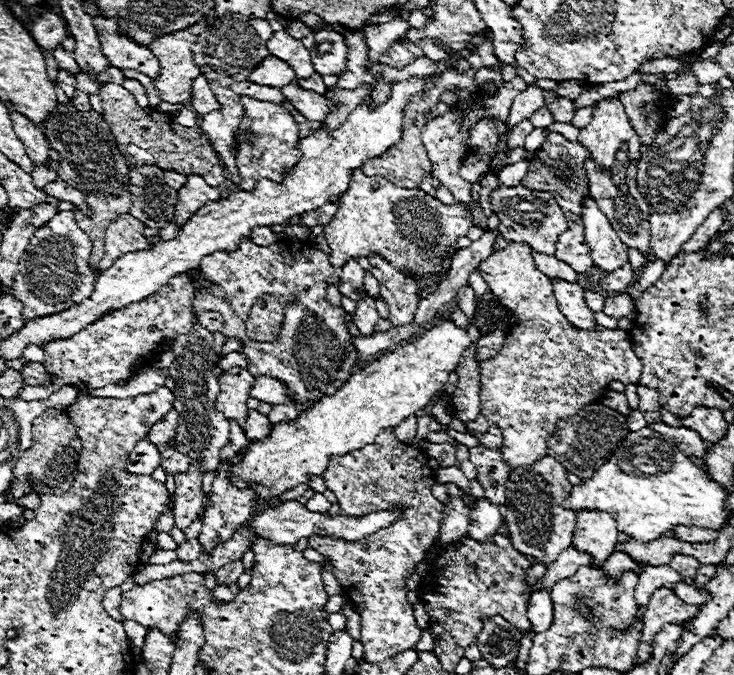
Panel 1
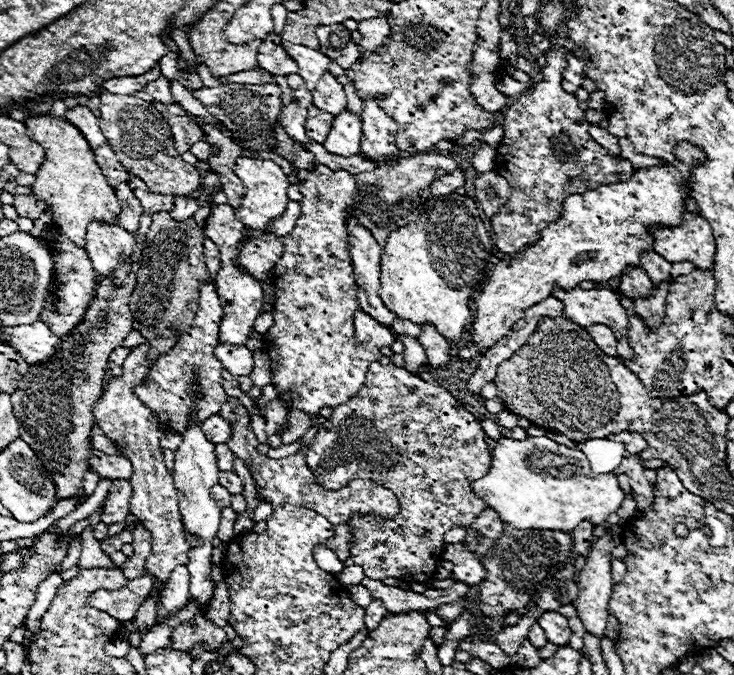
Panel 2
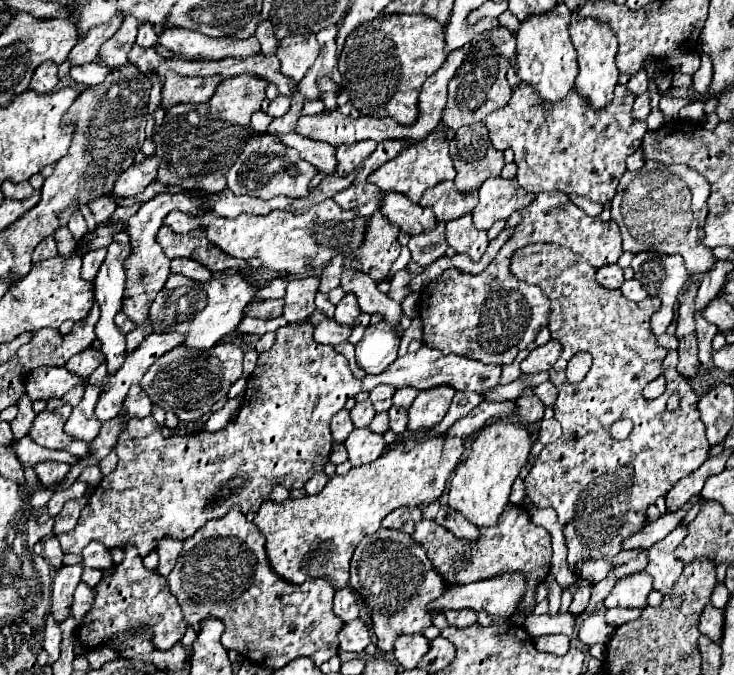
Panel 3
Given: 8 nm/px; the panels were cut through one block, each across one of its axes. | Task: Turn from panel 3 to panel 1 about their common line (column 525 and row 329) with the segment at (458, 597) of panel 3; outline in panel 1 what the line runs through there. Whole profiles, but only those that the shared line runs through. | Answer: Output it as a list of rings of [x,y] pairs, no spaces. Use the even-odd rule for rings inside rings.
[[[554,278],[552,282],[554,282],[554,288],[556,288],[556,300],[560,304],[560,310],[564,312],[570,326],[580,328],[580,330],[596,328],[598,324],[594,320],[594,312],[586,304],[584,288],[574,284],[574,282],[560,280],[560,278]]]

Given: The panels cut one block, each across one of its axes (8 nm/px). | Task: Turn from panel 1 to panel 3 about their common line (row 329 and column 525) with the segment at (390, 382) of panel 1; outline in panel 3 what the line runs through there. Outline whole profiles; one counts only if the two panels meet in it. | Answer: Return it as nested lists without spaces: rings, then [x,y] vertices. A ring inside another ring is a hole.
[[[498,422],[480,432],[476,442],[472,444],[472,454],[466,462],[462,462],[450,482],[448,492],[448,506],[466,516],[472,524],[478,528],[494,526],[498,522],[498,516],[508,504],[510,488],[514,480],[518,478],[518,472],[526,466],[526,458],[530,452],[532,440],[528,430],[522,428],[522,424],[512,422]]]

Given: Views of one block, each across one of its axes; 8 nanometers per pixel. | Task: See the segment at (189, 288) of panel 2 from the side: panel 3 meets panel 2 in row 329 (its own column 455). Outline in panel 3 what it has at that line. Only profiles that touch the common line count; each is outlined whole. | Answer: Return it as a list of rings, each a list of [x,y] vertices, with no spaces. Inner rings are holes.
[[[482,122],[460,128],[448,144],[456,168],[454,184],[460,192],[476,192],[484,180],[500,176],[504,158],[490,144],[488,128]]]

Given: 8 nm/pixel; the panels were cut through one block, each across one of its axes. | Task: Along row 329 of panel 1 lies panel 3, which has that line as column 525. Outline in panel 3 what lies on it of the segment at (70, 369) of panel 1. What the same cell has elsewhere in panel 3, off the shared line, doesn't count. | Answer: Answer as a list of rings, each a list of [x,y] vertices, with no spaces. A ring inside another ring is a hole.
[[[520,84],[512,100],[486,118],[486,126],[495,148],[514,150],[516,180],[526,192],[560,190],[604,204],[614,198],[618,180],[626,172],[626,158],[640,148],[646,132],[644,122],[632,120],[632,104],[634,96],[620,84],[614,92],[614,100],[604,110],[586,108],[586,102],[574,90],[570,90],[566,100],[548,104],[538,100],[532,88]],[[510,130],[512,144],[508,144]]]

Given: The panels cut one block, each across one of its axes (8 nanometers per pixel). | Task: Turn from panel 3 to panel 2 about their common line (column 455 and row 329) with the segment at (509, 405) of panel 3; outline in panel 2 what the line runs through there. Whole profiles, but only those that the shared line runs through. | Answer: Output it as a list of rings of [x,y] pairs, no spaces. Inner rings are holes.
[[[430,324],[422,326],[422,334],[418,336],[418,340],[422,342],[428,360],[432,362],[432,366],[436,368],[446,368],[448,360],[450,360],[450,344],[448,340]]]

